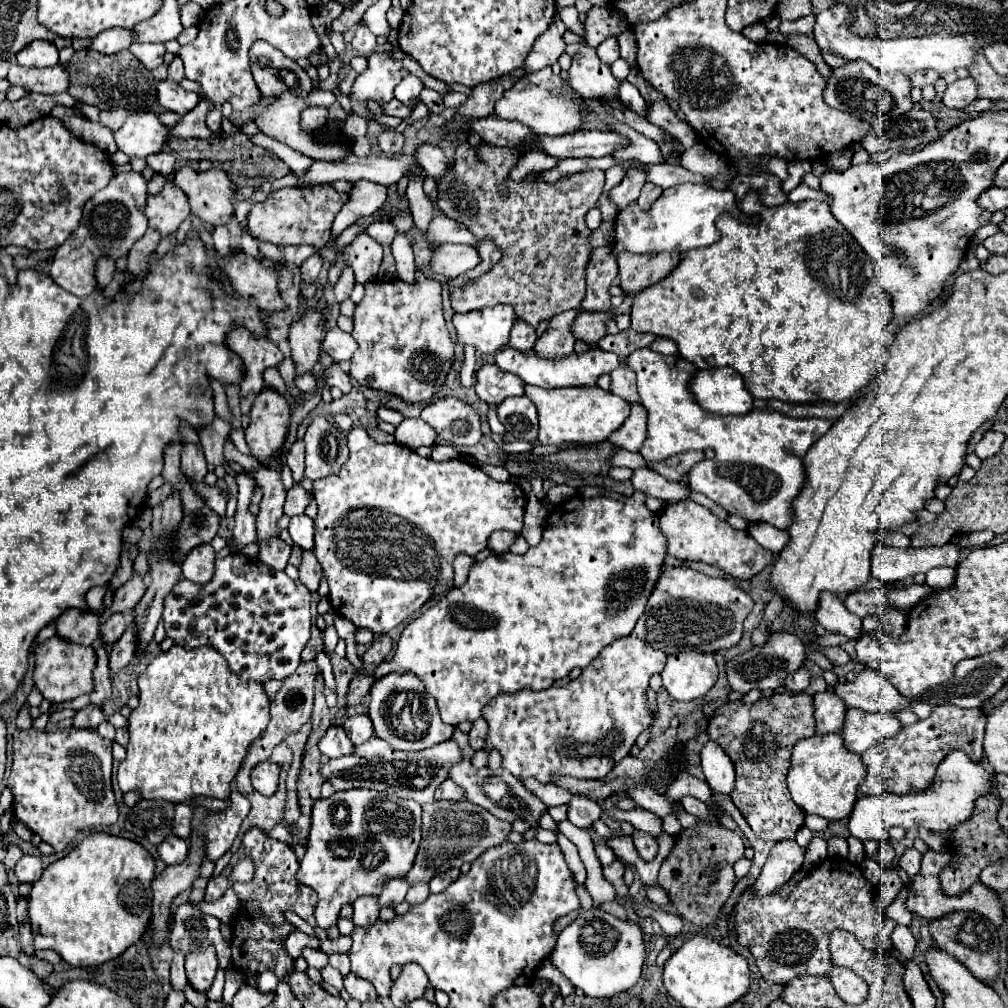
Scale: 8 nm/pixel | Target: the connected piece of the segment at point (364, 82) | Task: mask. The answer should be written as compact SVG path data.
M391 51L376 52L368 56L368 68L366 72L362 72L354 86L352 86L352 92L350 92L350 98L354 100L362 100L366 102L368 98L376 98L378 104L384 104L384 102L390 102L394 98L394 88L400 84L402 76L400 76L400 70L402 70L402 62L400 60L394 60L391 56Z

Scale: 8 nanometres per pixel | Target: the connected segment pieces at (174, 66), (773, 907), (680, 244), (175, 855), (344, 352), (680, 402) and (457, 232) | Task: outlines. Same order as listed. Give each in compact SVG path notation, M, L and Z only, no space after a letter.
M178 56L172 60L172 64L168 68L168 78L174 80L174 82L180 82L184 78L184 66L182 66L182 62L180 62Z
M826 858L800 880L790 896L752 896L750 888L752 886L744 890L740 902L734 908L734 928L738 942L752 952L756 966L766 982L788 984L790 980L806 974L830 974L840 998L850 1004L860 1004L866 1000L866 982L848 968L832 966L828 950L830 932L834 928L842 928L852 932L864 948L886 954L886 950L878 942L884 916L880 916L880 912L876 910L872 896L874 886L864 878L858 864Z
M678 184L674 188L664 190L664 194L652 204L648 212L644 212L636 202L628 204L624 212L616 218L616 240L614 252L688 252L692 248L704 248L720 240L720 232L716 228L716 218L720 214L732 214L734 218L742 218L738 208L736 194L732 190L714 190L706 184Z
M168 836L160 846L158 846L158 854L162 858L164 864L172 866L172 864L180 864L186 854L188 854L188 844L186 840L178 838L178 836Z
M334 328L334 330L328 330L326 332L326 338L324 338L324 350L334 358L334 362L344 362L344 360L350 360L352 354L356 352L358 344L356 340L342 332L340 328Z
M640 348L626 358L626 366L632 368L638 376L638 394L648 412L648 438L640 450L640 454L648 462L660 462L668 456L688 452L688 450L714 450L714 458L704 458L694 464L688 472L688 484L694 492L702 492L720 504L728 514L736 514L746 518L748 522L766 522L780 530L786 530L792 524L792 500L804 488L804 454L806 450L822 438L832 426L830 420L824 418L788 418L772 408L752 410L744 416L714 416L712 412L704 412L696 402L692 392L688 390L688 378L696 372L696 366L684 360L680 354L664 356L650 348Z
M440 212L434 214L426 238L428 240L436 240L438 244L454 242L454 244L470 244L470 246L476 246L476 236L472 236L472 232L468 232L468 228L456 224L454 220L448 220Z

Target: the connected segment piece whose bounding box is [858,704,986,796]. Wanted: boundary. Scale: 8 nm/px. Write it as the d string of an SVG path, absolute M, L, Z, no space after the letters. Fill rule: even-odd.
M942 704L932 710L926 720L918 720L912 726L906 726L898 736L882 740L862 754L862 762L866 766L866 778L860 784L858 792L862 796L878 796L884 792L904 794L908 790L922 790L932 784L932 776L936 774L938 764L952 750L968 752L968 756L976 762L982 760L982 740L984 740L984 724L986 714L980 708L964 710L958 706Z

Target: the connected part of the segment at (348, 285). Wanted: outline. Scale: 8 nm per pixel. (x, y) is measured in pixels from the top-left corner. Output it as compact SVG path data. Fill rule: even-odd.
M344 266L344 268L342 268L342 276L340 276L338 284L334 286L336 300L338 300L338 302L346 300L346 298L350 296L350 292L352 292L354 284L356 284L356 280L354 280L354 272L352 272L352 268L350 268L350 266Z

